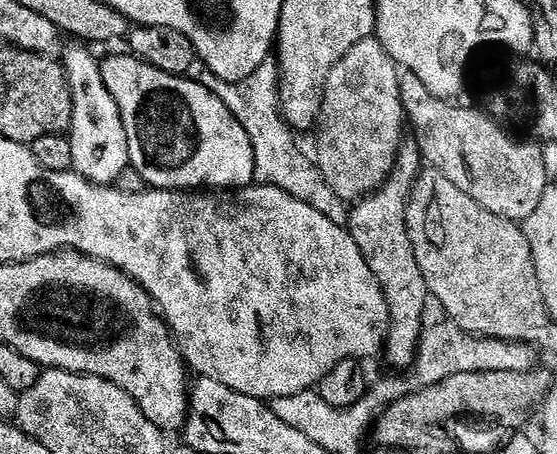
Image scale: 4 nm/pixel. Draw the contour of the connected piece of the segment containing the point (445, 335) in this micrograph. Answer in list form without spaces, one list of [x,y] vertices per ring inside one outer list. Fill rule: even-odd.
[[[451,322],[443,323],[432,325],[429,323],[423,329],[420,344],[416,348],[416,359],[412,361],[407,371],[403,374],[392,374],[396,376],[382,381],[377,388],[375,385],[367,393],[367,403],[372,403],[376,410],[383,410],[408,393],[441,384],[454,374],[474,374],[494,370],[530,372],[537,367],[538,353],[527,344],[509,344],[506,340],[485,340],[482,336],[471,336],[469,332],[461,331]]]

